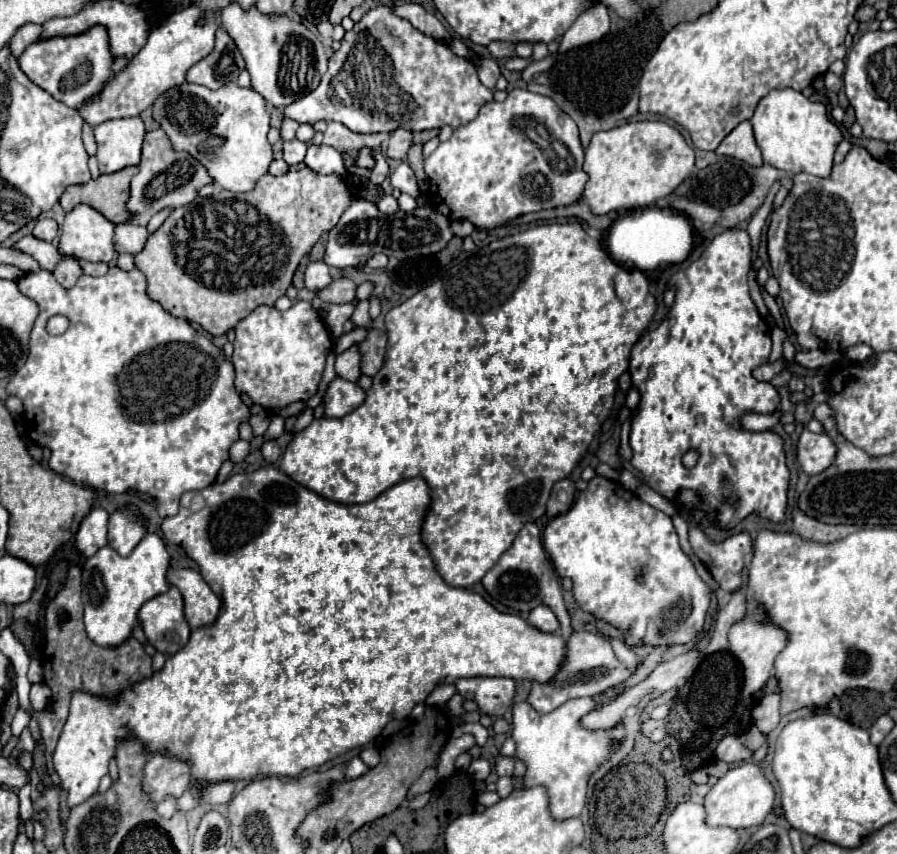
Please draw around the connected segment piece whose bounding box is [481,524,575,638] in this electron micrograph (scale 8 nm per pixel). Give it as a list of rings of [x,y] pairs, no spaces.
[[[525,524],[521,528],[521,532],[517,534],[513,546],[499,558],[499,562],[483,576],[481,582],[483,582],[485,590],[495,600],[499,600],[505,606],[509,606],[513,610],[519,610],[519,612],[531,612],[539,604],[547,604],[561,622],[561,636],[569,638],[569,634],[575,632],[571,628],[571,620],[569,620],[569,614],[567,614],[565,604],[563,604],[559,576],[557,576],[545,548],[543,548],[541,530],[535,524]]]

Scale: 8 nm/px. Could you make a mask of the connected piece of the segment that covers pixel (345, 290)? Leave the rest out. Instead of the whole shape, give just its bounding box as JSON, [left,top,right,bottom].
[317,278,357,304]

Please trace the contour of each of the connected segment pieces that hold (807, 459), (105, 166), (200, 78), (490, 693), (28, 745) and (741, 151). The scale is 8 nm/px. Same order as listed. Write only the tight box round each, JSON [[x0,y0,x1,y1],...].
[[797,430,837,476],[95,118,145,174],[187,28,243,90],[455,678,515,718],[13,728,35,756],[715,120,763,166]]

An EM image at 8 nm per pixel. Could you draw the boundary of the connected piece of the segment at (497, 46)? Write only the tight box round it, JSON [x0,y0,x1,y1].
[487,42,515,58]

